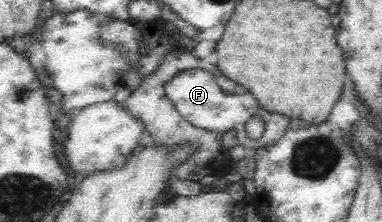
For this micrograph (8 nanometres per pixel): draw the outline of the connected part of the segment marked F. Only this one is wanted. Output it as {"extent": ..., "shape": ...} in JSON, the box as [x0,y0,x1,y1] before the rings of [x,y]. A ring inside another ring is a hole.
{"extent":[162,69,292,157],"shape":[[[200,69],[187,70],[170,79],[162,91],[175,104],[177,111],[183,120],[189,122],[198,130],[205,130],[222,136],[227,131],[235,131],[237,144],[242,146],[245,155],[251,157],[254,151],[259,148],[268,148],[276,144],[282,135],[285,135],[289,122],[292,120],[286,115],[271,113],[263,109],[257,100],[247,91],[240,89],[237,94],[229,95],[225,93],[215,81],[215,76]],[[253,115],[258,115],[265,122],[265,133],[259,141],[249,140],[245,132],[245,124]]]}

